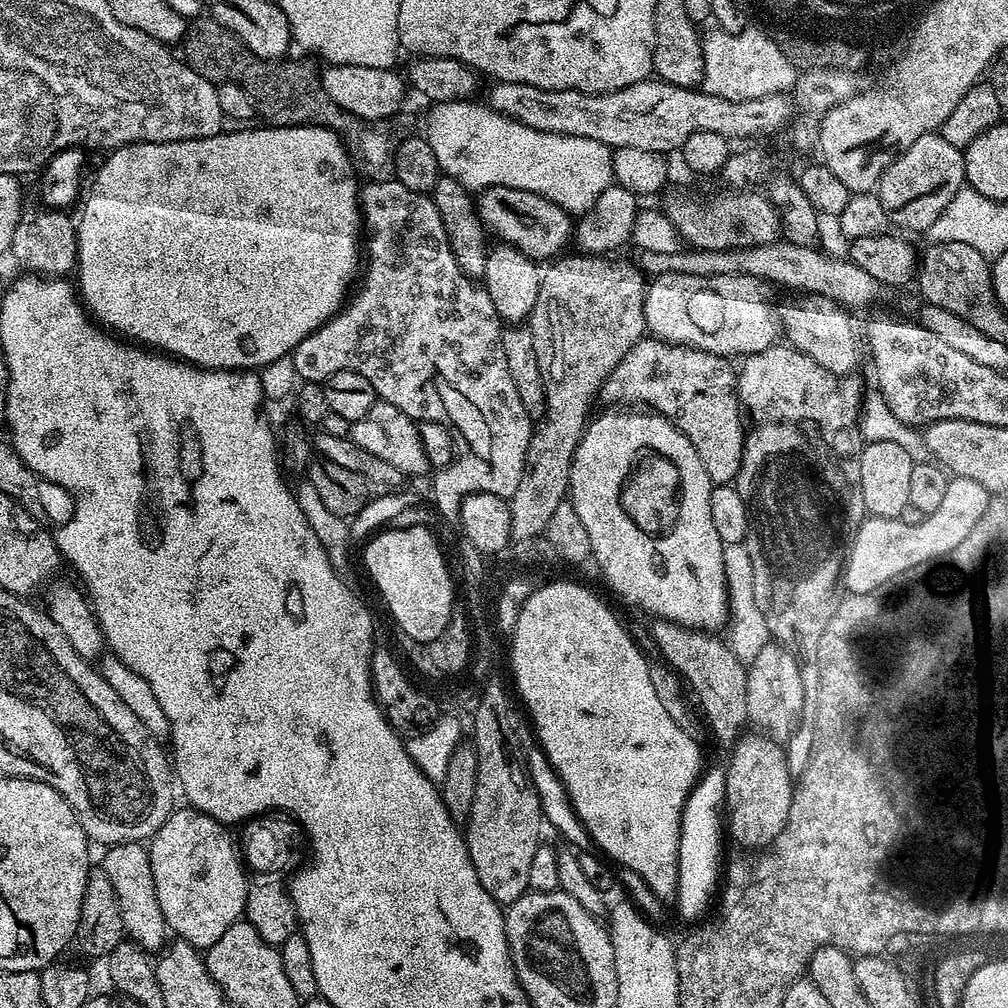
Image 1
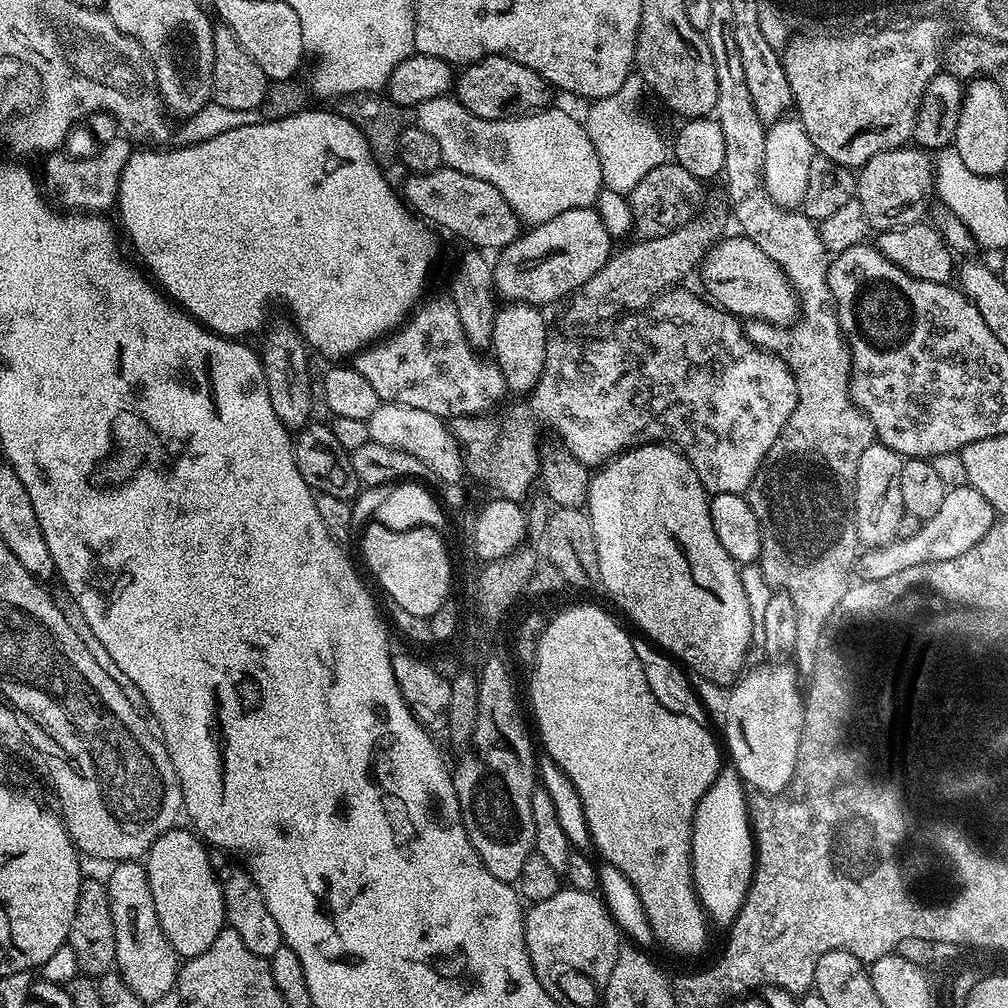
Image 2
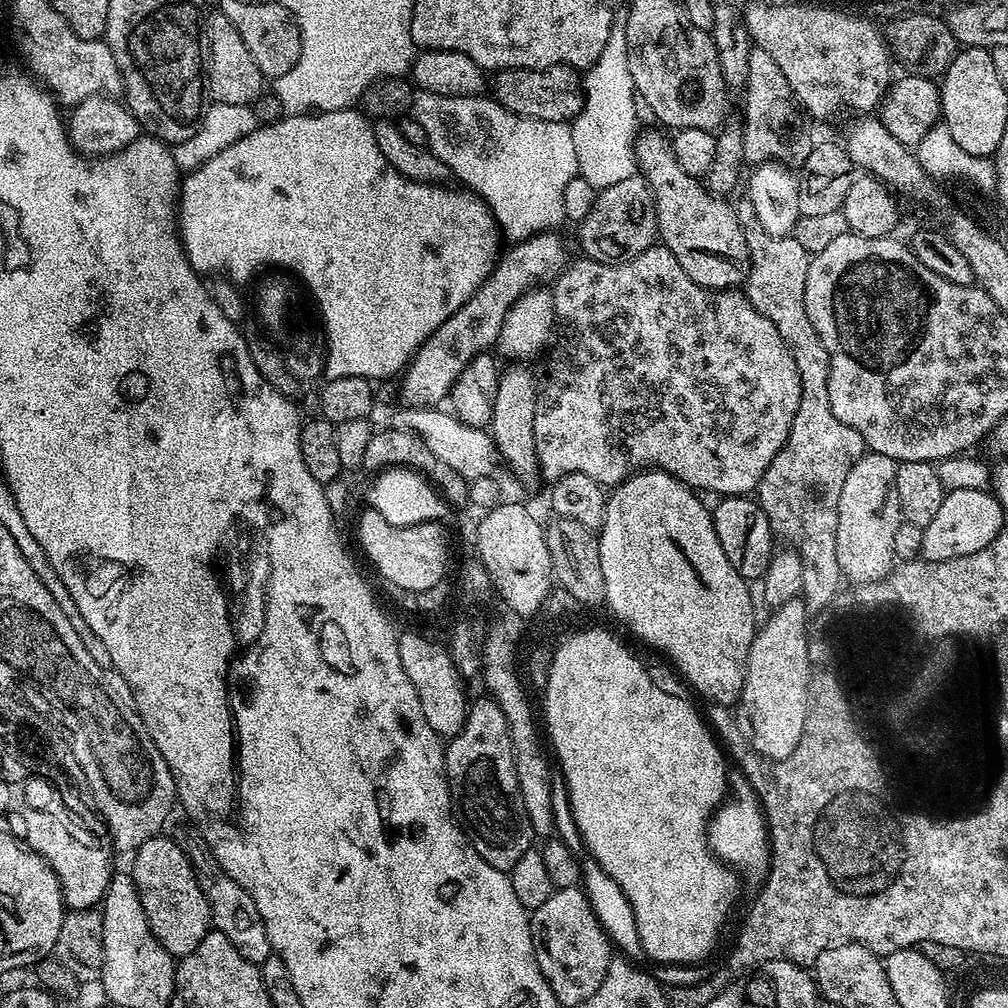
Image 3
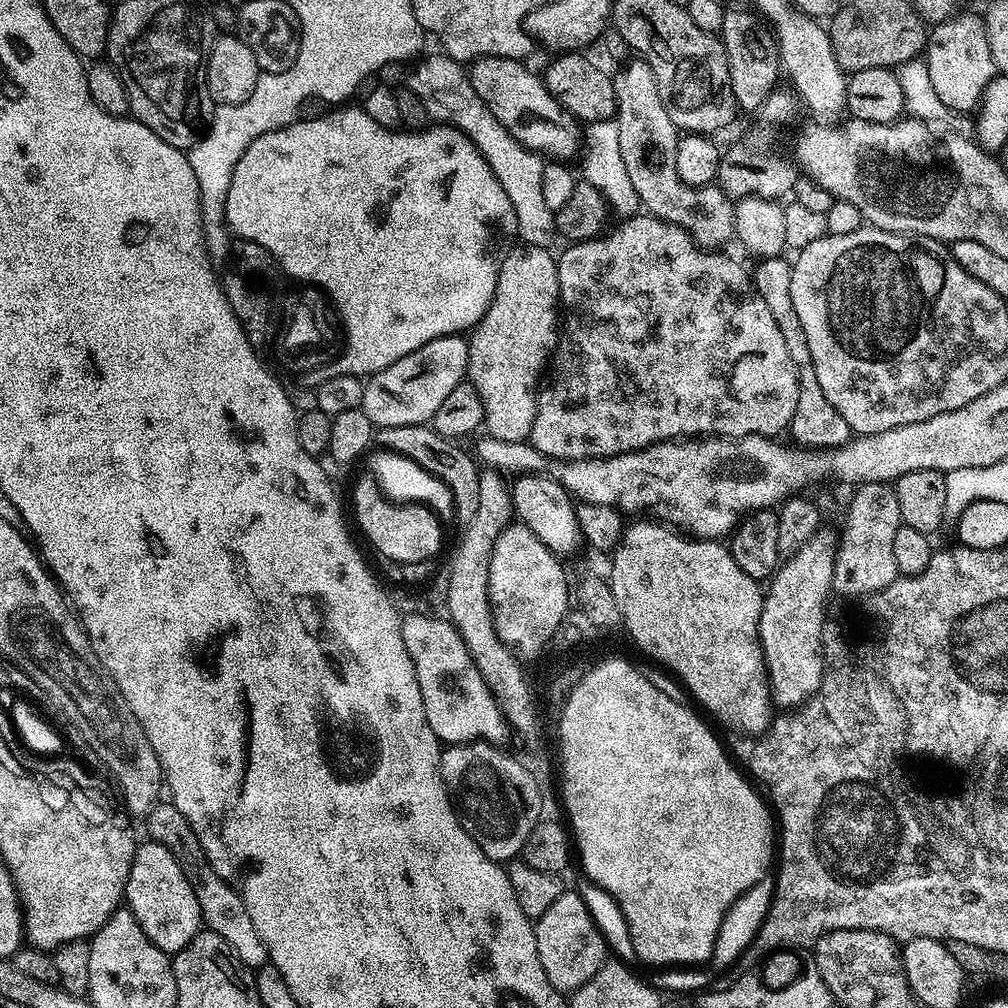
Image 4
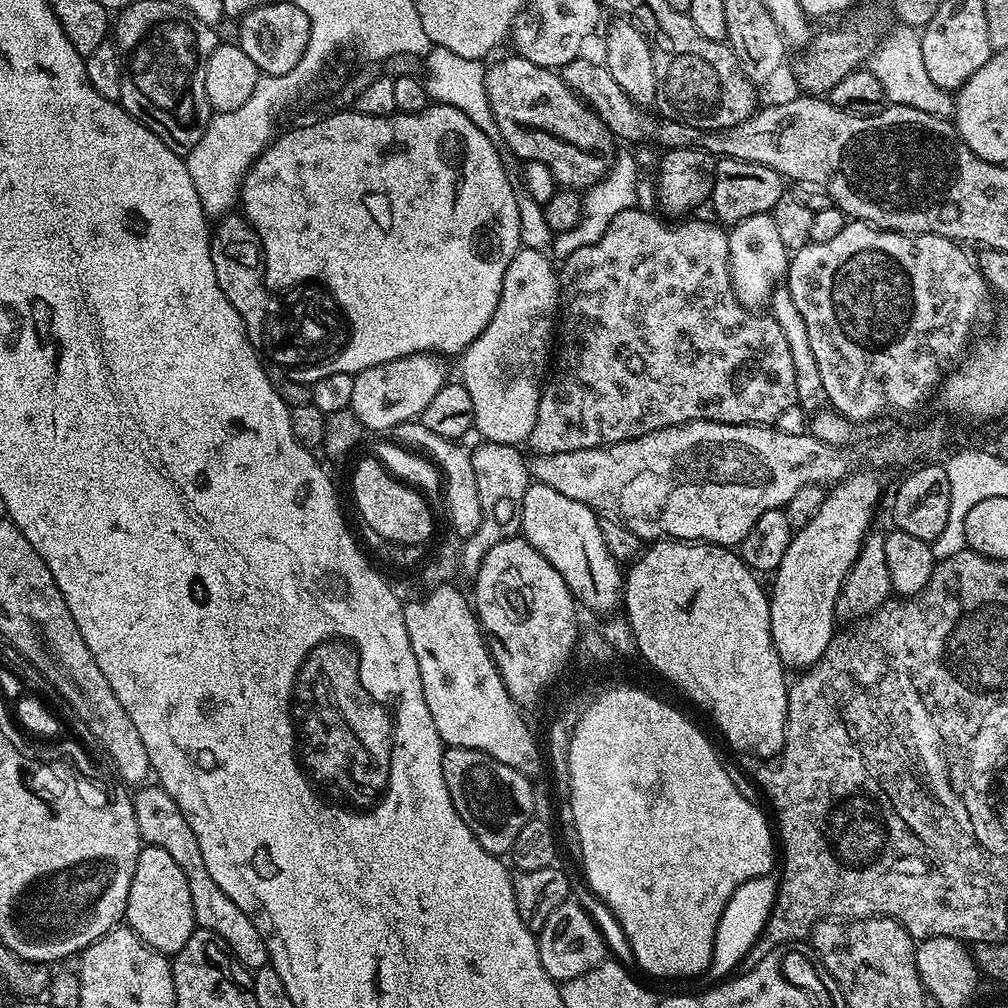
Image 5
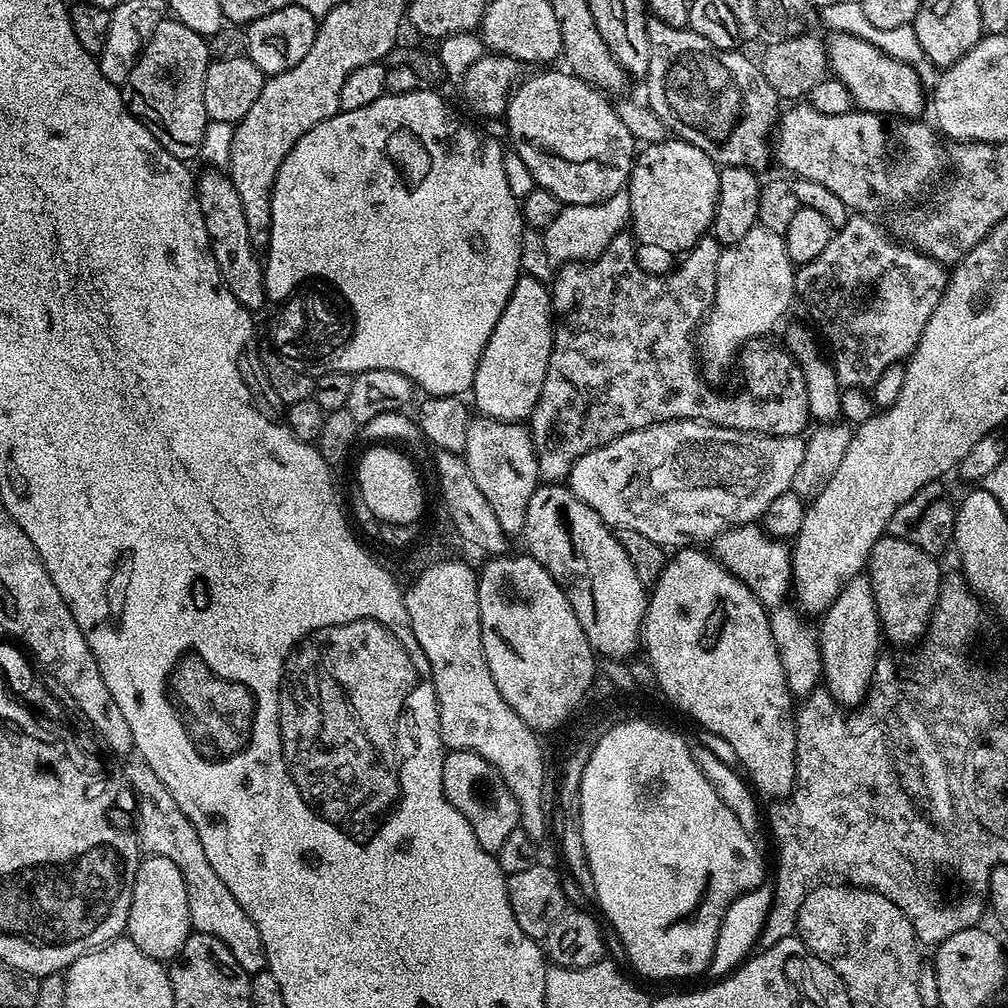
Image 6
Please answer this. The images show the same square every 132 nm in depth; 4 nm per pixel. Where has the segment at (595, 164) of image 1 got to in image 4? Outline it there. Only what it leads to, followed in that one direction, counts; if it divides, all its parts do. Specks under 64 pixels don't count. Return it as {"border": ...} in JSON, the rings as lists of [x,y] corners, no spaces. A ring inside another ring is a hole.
{"border":[[[447,54],[428,56],[416,69],[409,71],[406,76],[406,87],[424,103],[429,117],[444,126],[451,126],[458,132],[464,133],[468,141],[480,152],[482,158],[494,170],[494,178],[502,182],[502,190],[506,190],[506,198],[516,211],[516,226],[518,236],[525,245],[548,248],[558,240],[556,217],[546,206],[542,194],[542,180],[545,161],[539,151],[526,148],[519,140],[514,139],[490,114],[490,110],[478,98],[472,89],[461,61],[452,59]]]}

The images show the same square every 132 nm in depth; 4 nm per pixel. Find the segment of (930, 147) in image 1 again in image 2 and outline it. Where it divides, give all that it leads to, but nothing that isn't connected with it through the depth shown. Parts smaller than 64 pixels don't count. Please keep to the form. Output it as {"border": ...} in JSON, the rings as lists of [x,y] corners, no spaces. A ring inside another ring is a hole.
{"border":[[[901,146],[899,148],[885,148],[883,152],[873,152],[869,155],[868,161],[860,167],[858,170],[858,175],[856,178],[856,195],[855,200],[859,202],[862,206],[863,212],[866,214],[866,218],[868,219],[869,229],[879,230],[880,232],[885,232],[886,230],[890,230],[891,228],[905,228],[908,224],[915,224],[917,221],[921,219],[920,216],[924,212],[924,198],[927,192],[930,192],[930,189],[934,184],[934,160],[931,155],[925,149],[919,146]]]}

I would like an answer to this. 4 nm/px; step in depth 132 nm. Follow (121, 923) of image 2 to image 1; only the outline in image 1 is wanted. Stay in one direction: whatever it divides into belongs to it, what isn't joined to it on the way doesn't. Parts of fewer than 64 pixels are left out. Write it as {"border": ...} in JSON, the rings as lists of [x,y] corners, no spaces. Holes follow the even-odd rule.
{"border":[[[143,843],[134,844],[113,844],[107,849],[108,852],[102,860],[102,867],[106,870],[106,874],[110,878],[110,882],[114,882],[114,894],[118,894],[118,906],[122,914],[122,922],[124,923],[124,931],[127,939],[131,943],[139,944],[145,949],[152,948],[163,949],[166,941],[164,939],[170,936],[170,929],[162,914],[162,906],[158,906],[158,890],[154,890],[154,870],[150,870],[150,858],[148,857],[148,849]]]}

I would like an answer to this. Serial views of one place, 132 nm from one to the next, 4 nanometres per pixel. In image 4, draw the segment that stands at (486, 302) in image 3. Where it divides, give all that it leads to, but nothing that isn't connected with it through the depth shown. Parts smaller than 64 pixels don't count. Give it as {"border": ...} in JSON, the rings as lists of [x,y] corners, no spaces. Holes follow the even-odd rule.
{"border":[[[463,335],[443,336],[418,346],[406,358],[398,358],[390,366],[367,377],[364,397],[360,403],[370,422],[377,429],[390,426],[427,425],[442,406],[454,386],[465,383],[468,374],[469,341]]]}

